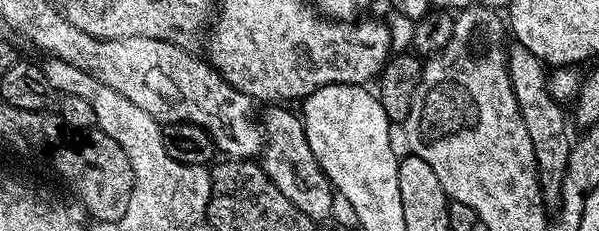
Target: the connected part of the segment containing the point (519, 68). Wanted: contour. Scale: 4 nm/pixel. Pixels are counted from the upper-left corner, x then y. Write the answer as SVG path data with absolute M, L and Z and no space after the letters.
M518 44L511 49L508 75L511 78L511 86L514 88L520 115L523 123L526 124L527 135L530 136L534 148L537 179L544 198L544 205L548 208L557 207L566 164L571 162L572 140L564 135L564 116L558 111L561 110L559 103L556 103L548 94L547 73L543 63L524 46Z

